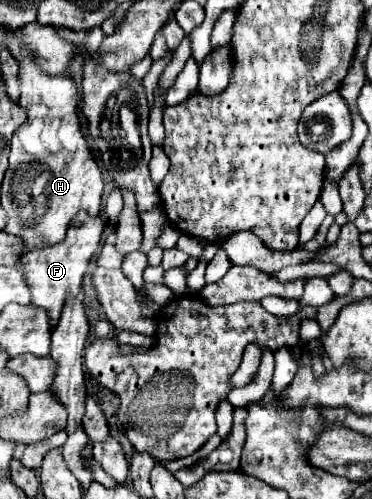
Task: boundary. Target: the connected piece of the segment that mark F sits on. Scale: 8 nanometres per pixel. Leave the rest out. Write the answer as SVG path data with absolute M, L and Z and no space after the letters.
M82 212L82 216L78 216L70 224L64 242L54 244L54 246L44 246L40 250L32 250L22 256L22 260L20 260L22 274L24 274L24 280L28 282L28 288L32 294L32 304L40 306L48 312L52 328L56 328L56 322L62 314L62 308L66 302L66 292L76 294L80 290L82 276L90 264L90 258L98 250L102 230L104 230L102 218L92 218L86 212Z

